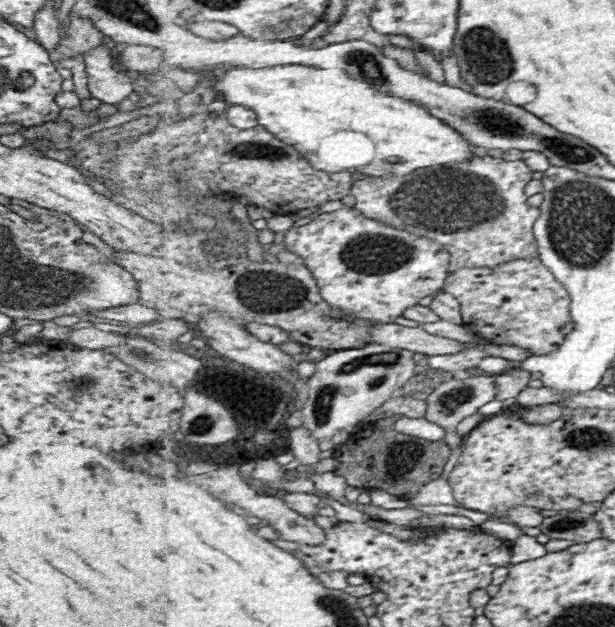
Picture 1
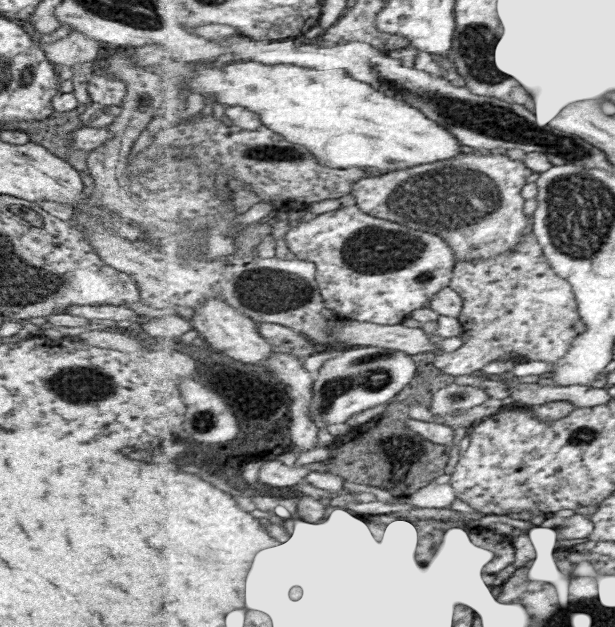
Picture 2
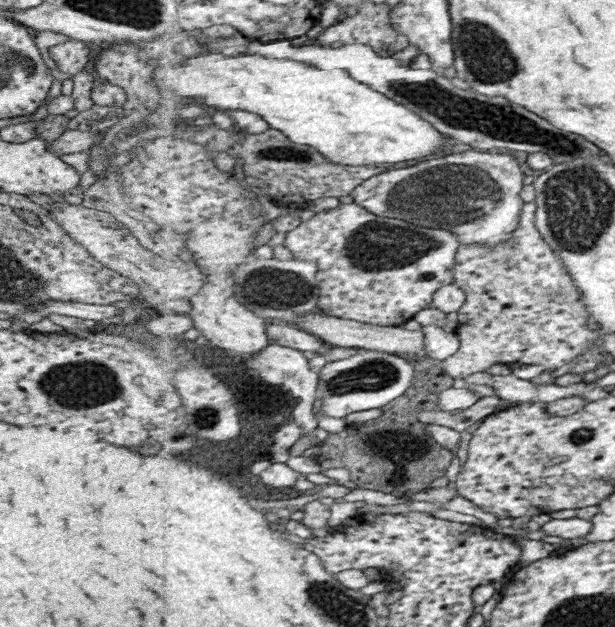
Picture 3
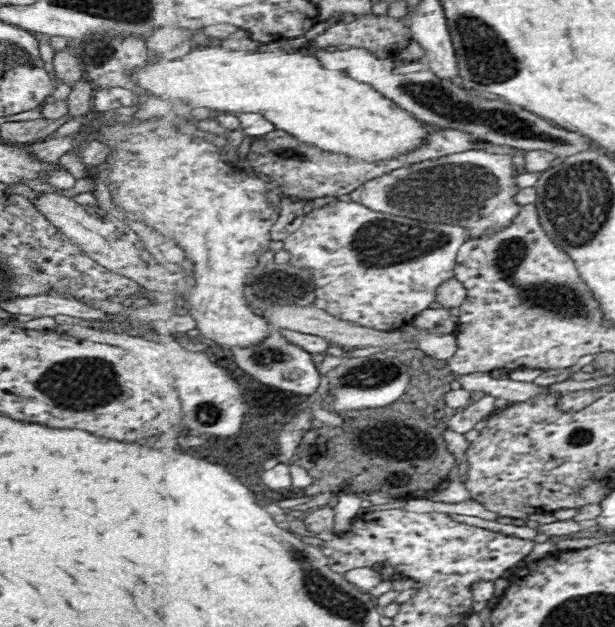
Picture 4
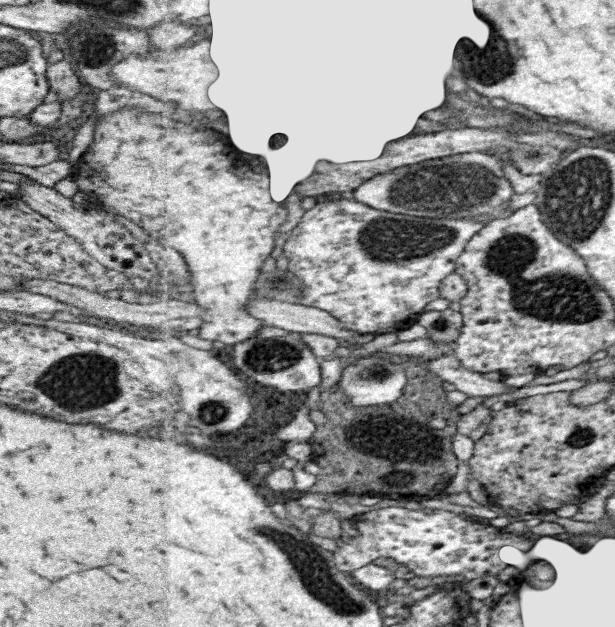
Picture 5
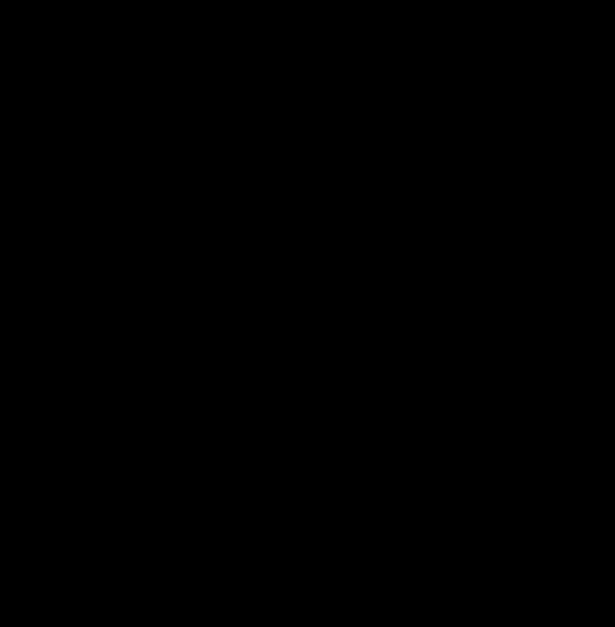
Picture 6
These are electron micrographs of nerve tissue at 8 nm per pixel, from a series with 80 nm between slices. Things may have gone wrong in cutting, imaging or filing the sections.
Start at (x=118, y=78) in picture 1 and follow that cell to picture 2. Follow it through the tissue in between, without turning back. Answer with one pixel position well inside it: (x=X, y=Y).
(x=103, y=90)

